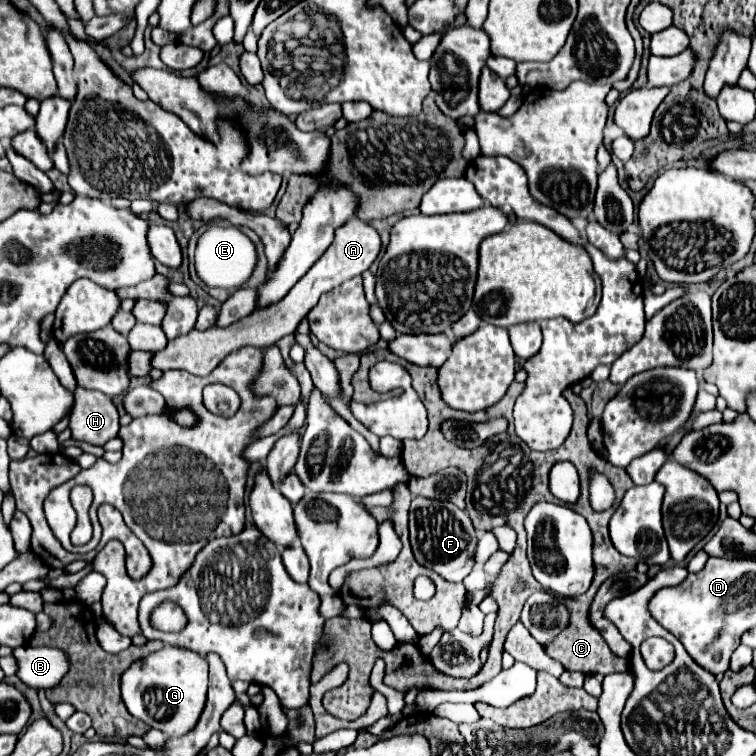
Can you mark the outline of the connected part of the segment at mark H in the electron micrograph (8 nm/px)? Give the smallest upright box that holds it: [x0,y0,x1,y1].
[68,386,120,446]

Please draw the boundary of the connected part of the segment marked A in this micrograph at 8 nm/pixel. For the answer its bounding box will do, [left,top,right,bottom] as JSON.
[150,218,380,376]

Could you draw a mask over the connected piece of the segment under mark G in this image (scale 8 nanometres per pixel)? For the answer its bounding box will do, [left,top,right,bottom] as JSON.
[122,646,208,736]

